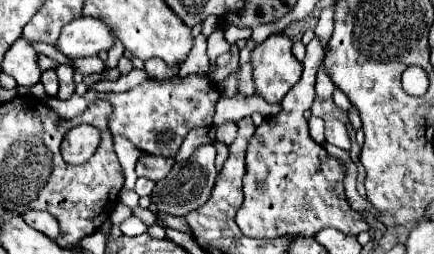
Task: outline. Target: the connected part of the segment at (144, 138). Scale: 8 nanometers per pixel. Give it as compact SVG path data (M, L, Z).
M187 75L187 77L173 77L165 81L145 81L125 93L97 93L87 91L83 97L73 93L67 101L59 99L43 99L45 105L49 105L59 117L73 119L75 115L81 115L93 101L107 101L113 107L113 113L109 117L109 129L111 133L119 133L127 137L139 151L151 153L151 155L165 155L175 157L185 135L195 127L211 127L213 115L215 115L215 103L221 97L221 91L215 83L211 83L207 77L201 75Z

